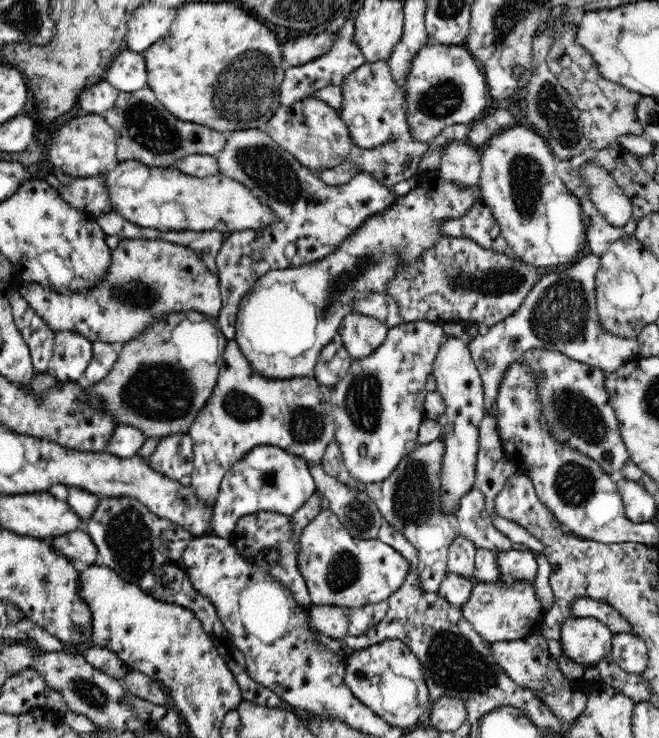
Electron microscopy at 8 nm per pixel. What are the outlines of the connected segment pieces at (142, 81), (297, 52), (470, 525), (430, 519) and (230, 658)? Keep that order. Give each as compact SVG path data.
M129 50L118 54L107 68L104 80L126 93L146 88L147 66L143 54Z
M339 30L336 32L324 31L318 35L297 37L283 44L283 57L287 66L299 67L312 62L332 50L338 40Z
M476 487L470 488L460 496L453 515L458 521L460 535L471 540L476 548L502 552L512 548L512 541L505 537L492 523L492 516L487 512L486 497Z
M442 438L418 444L410 454L402 456L396 468L388 478L376 483L364 484L356 480L346 468L339 444L334 440L324 451L321 466L328 475L340 482L360 489L377 504L384 522L400 531L410 543L416 547L419 563L419 585L426 592L439 592L443 578L447 572L448 550L452 541L457 537L450 526L450 514L441 507L441 474L445 442Z
M110 496L100 498L94 514L86 520L84 530L98 549L97 564L111 568L122 580L140 587L155 599L190 609L196 615L196 619L202 623L202 629L210 635L216 650L241 686L243 700L270 708L282 704L283 700L273 690L259 685L250 676L243 652L232 641L214 605L196 589L190 588L190 579L182 569L182 552L197 536L166 518L159 518L150 509L138 505L134 498Z

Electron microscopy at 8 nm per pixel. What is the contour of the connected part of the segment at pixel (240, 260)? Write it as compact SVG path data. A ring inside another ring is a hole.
M265 129L234 130L226 132L226 142L220 152L216 155L218 161L218 172L222 175L238 181L247 186L251 193L265 202L277 216L277 221L268 228L257 231L243 230L227 234L220 253L216 256L216 269L220 282L222 308L216 322L220 332L231 340L235 336L236 320L239 312L239 302L249 293L252 286L264 274L272 270L294 269L298 266L314 263L330 255L335 247L344 241L344 238L356 230L368 216L372 217L382 213L388 208L396 196L392 195L390 188L378 183L368 173L356 174L347 183L338 186L330 186L310 169L302 166L292 154L284 150ZM294 245L296 255L286 258L284 250L286 246Z

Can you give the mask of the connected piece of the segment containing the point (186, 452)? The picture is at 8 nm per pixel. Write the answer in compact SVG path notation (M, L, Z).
M178 433L162 437L150 456L146 457L148 466L184 485L191 484L193 471L193 440L189 433Z

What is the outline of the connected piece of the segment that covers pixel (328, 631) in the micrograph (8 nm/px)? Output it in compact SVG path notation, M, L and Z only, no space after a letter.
M310 605L308 610L312 625L320 634L334 640L349 634L349 609L346 607Z

